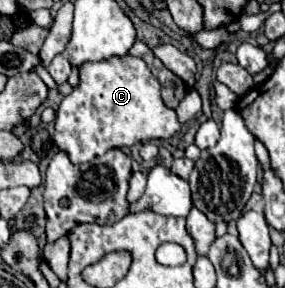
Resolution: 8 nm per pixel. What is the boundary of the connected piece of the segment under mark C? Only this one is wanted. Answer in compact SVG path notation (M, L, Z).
M87 63L79 69L79 87L63 97L55 117L55 147L69 155L71 163L87 163L107 149L131 147L149 139L169 139L181 129L173 109L161 101L161 87L153 73L103 71L103 63Z

